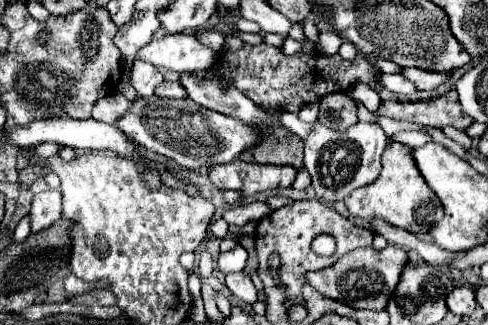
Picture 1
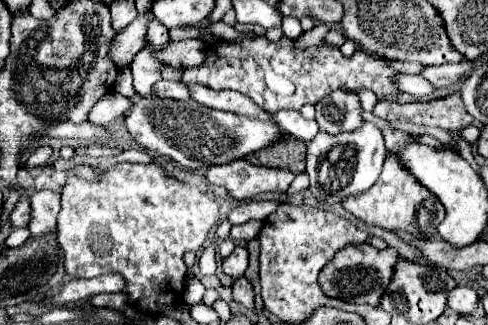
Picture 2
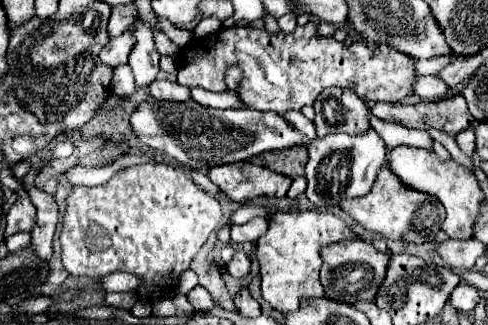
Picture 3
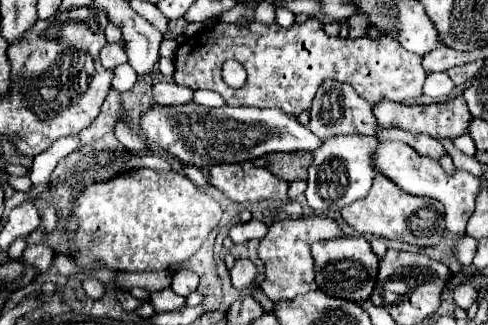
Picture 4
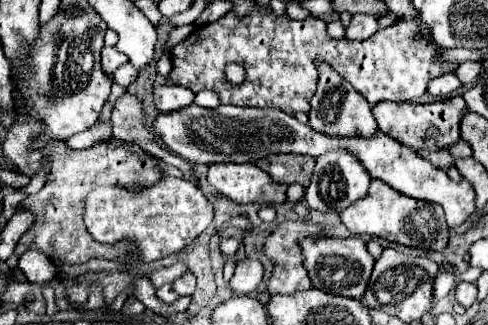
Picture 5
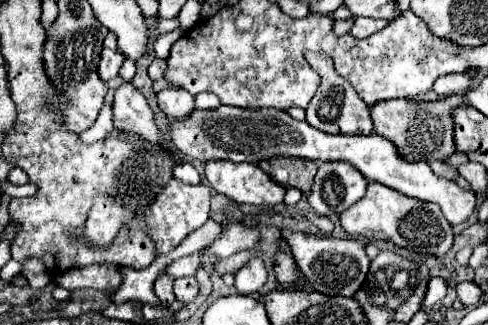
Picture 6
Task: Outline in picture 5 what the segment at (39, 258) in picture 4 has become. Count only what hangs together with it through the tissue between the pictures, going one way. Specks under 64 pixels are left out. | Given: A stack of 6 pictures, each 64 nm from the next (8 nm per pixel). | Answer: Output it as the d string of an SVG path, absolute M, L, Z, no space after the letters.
M38 250L24 252L20 256L18 266L20 266L20 270L24 270L24 274L30 282L44 284L56 276L56 268L52 266L52 260L48 256L44 256L44 252L38 252Z

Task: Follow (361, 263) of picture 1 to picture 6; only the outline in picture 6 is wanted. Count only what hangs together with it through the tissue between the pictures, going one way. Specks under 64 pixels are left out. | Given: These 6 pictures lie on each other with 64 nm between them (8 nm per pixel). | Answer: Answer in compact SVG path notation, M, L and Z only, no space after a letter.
M282 230L282 236L288 240L298 268L302 270L310 288L314 288L316 292L330 294L330 296L354 296L364 284L370 268L370 258L364 250L366 244L362 240L322 238L304 232L288 232L288 230Z

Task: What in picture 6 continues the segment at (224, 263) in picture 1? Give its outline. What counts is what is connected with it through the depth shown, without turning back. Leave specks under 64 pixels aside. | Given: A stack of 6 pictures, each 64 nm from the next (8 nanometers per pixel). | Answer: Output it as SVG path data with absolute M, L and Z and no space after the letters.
M250 258L246 266L242 266L238 272L236 272L236 278L234 278L234 288L240 292L240 294L252 294L256 290L260 290L266 282L266 268L262 264L260 258Z

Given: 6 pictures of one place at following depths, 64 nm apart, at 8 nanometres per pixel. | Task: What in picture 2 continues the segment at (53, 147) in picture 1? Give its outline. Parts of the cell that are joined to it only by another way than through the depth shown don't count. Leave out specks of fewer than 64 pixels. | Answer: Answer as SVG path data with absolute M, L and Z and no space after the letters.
M41 146L37 148L27 160L26 168L35 168L37 166L45 164L52 155L52 148L49 146Z

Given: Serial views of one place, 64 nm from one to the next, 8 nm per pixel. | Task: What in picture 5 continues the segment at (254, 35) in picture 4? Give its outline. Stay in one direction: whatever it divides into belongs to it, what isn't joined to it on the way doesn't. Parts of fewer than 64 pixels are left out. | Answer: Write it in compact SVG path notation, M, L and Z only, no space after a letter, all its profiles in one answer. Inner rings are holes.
M260 8L244 18L236 18L228 12L212 24L198 26L196 32L172 48L170 78L174 84L186 86L192 92L214 90L222 104L258 108L274 106L296 116L298 112L308 112L310 98L318 84L316 60L324 60L346 82L350 82L370 102L370 106L382 100L414 102L426 92L430 78L452 72L458 66L440 64L436 60L436 46L430 40L414 40L416 34L418 28L414 24L398 20L362 42L352 42L348 38L334 40L326 34L326 22L322 18L308 16L306 20L290 20L278 18L272 10ZM228 62L244 66L244 84L232 86L226 82L224 66Z

